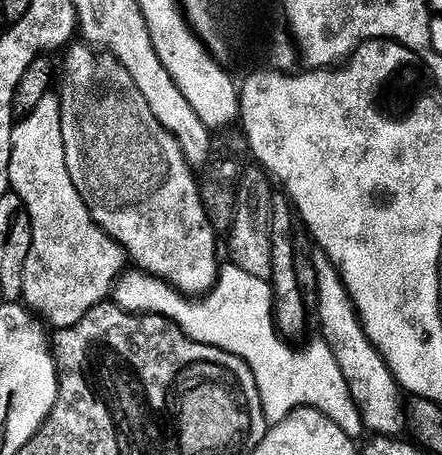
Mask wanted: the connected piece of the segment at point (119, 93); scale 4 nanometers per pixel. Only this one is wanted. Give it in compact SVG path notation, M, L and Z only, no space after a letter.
M86 65L82 73L71 79L70 93L78 113L67 112L63 126L69 171L84 203L101 229L133 260L134 257L138 260L137 268L141 272L163 278L187 295L209 293L220 276L218 245L214 242L214 228L204 211L199 182L194 182L195 170L184 159L174 136L152 115L133 85L106 85L94 90L93 73L93 67Z

